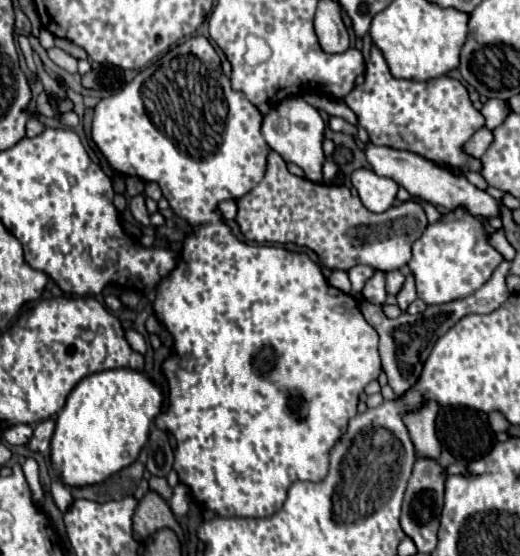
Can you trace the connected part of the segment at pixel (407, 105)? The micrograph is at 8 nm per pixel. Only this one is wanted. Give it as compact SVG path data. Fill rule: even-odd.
M373 45L365 81L347 95L345 105L351 107L359 127L369 133L369 139L375 141L375 145L417 153L439 167L449 167L453 173L471 169L477 163L477 159L465 153L465 143L485 125L485 119L473 107L467 89L457 79L447 75L429 81L395 79L381 51Z

